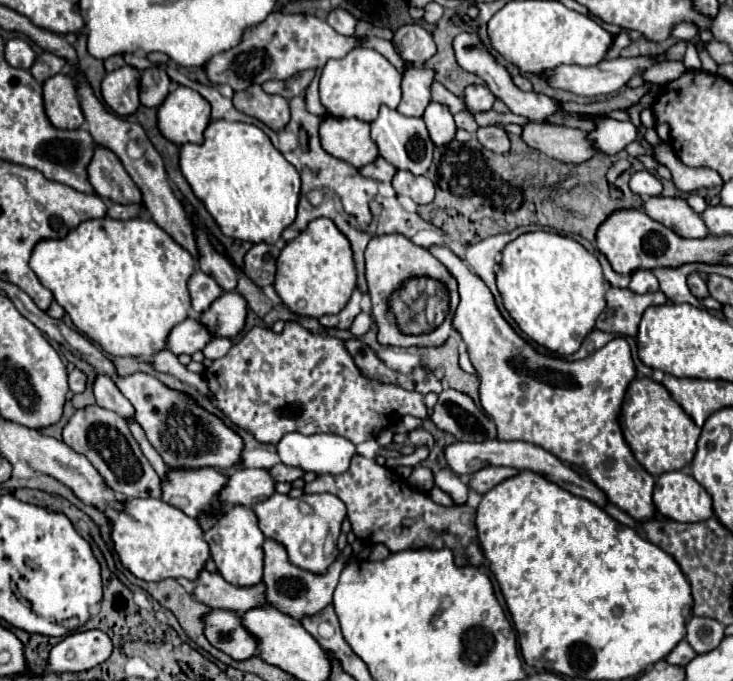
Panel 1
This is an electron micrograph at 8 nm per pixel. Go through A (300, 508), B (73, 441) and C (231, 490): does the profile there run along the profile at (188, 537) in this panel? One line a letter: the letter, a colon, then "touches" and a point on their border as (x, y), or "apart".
A: apart
B: touches (143, 497)
C: apart

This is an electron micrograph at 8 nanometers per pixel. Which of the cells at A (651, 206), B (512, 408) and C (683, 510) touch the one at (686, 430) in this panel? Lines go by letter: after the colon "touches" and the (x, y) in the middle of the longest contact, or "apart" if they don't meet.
A: apart
B: touches (624, 436)
C: touches (669, 471)

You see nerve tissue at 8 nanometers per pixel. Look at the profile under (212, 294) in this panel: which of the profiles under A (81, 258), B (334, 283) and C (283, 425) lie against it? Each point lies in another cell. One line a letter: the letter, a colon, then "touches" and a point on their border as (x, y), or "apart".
A: touches (189, 291)
B: apart
C: apart

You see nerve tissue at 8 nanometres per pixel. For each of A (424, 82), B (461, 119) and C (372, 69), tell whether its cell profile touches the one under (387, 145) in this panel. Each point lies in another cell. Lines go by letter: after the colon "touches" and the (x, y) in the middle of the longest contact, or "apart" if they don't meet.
A: touches (407, 115)
B: apart
C: touches (379, 109)

